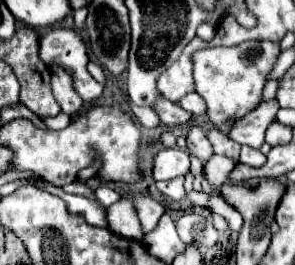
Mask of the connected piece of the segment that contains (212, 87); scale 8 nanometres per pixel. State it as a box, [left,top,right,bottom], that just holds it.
[193,41,279,135]

